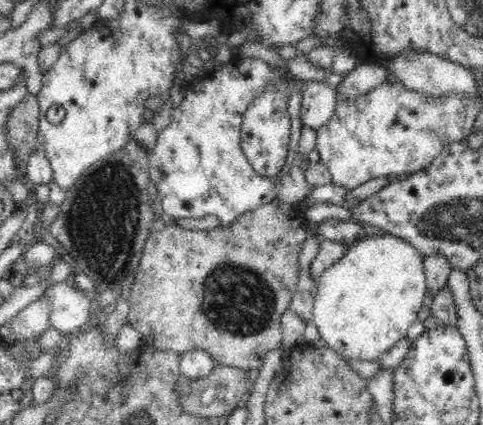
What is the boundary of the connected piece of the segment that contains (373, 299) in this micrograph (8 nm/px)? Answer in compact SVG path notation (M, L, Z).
M383 234L366 236L352 244L347 254L328 268L317 282L313 302L313 321L324 344L352 360L377 360L386 354L408 332L422 308L427 282L424 257L408 241L398 236Z

